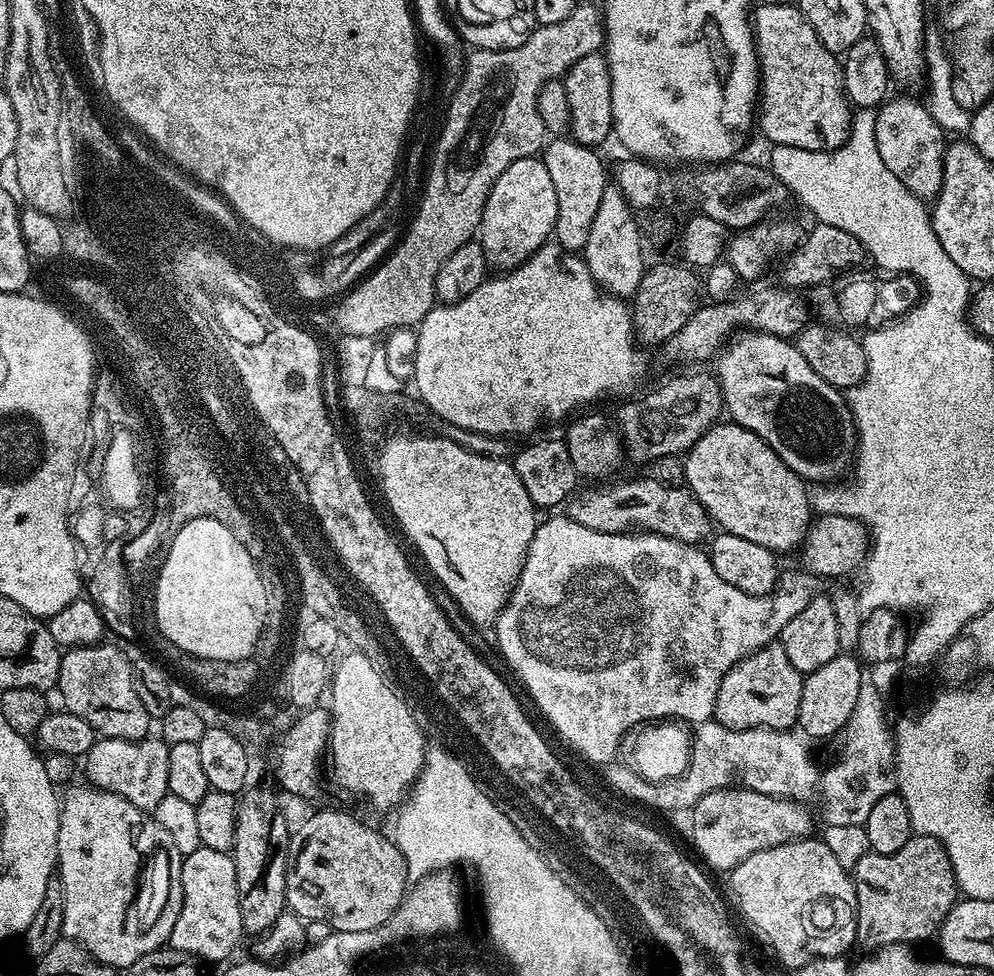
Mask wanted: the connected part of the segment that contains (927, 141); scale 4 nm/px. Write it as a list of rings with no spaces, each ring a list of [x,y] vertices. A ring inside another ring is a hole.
[[[900,94],[895,98],[889,98],[875,109],[876,121],[874,122],[874,138],[878,146],[878,154],[882,154],[882,162],[886,162],[886,170],[894,174],[920,200],[925,202],[935,201],[936,196],[940,193],[942,178],[944,177],[944,149],[946,147],[946,132],[940,128],[938,122],[931,116],[927,103],[916,100],[910,100],[909,95]]]

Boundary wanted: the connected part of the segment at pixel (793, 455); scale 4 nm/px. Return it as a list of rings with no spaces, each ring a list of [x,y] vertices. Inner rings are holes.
[[[744,330],[728,340],[715,364],[729,417],[758,434],[801,480],[836,482],[847,468],[849,471],[858,441],[845,393],[818,378],[791,339]]]

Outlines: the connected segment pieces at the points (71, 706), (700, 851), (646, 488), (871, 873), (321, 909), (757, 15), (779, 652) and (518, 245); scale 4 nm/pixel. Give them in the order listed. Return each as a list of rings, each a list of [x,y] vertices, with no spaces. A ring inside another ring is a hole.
[[[101,642],[85,648],[70,648],[61,655],[56,688],[64,699],[63,707],[90,722],[100,738],[142,740],[149,735],[150,717],[138,690],[134,690],[134,664],[120,648]]]
[[[723,788],[702,797],[690,809],[692,844],[696,852],[712,868],[731,873],[750,854],[770,850],[791,840],[803,840],[809,835],[814,816],[807,807],[794,800],[758,794],[749,788]]]
[[[628,480],[613,488],[592,488],[589,492],[581,491],[571,497],[566,504],[566,514],[571,520],[578,522],[578,526],[606,534],[633,530],[657,532],[659,536],[699,545],[709,539],[714,528],[712,519],[702,502],[698,502],[698,498],[694,498],[687,487],[679,487],[663,484],[660,480]]]
[[[913,835],[912,839],[894,854],[880,856],[869,851],[857,862],[854,869],[856,886],[856,944],[859,947],[875,950],[891,944],[911,945],[912,940],[928,940],[940,931],[940,924],[946,918],[953,904],[958,899],[958,889],[954,870],[950,866],[950,858],[942,846],[929,836]]]
[[[316,812],[308,820],[304,845],[295,849],[286,882],[287,907],[301,920],[327,922],[338,932],[374,930],[387,925],[400,909],[410,881],[407,864],[392,838],[383,836],[376,828],[355,820],[348,812]]]
[[[788,2],[788,4],[764,4],[760,9],[753,11],[750,16],[750,23],[752,25],[752,38],[756,42],[756,57],[760,59],[760,90],[758,93],[758,132],[761,132],[766,139],[769,140],[769,145],[775,146],[781,144],[782,146],[794,146],[798,150],[810,150],[811,152],[832,152],[835,148],[842,147],[848,141],[848,135],[852,133],[852,118],[854,115],[853,109],[848,102],[848,96],[844,92],[844,69],[841,61],[838,59],[837,53],[826,50],[826,46],[822,46],[822,42],[818,38],[818,34],[814,34],[814,26],[810,26],[810,22],[802,15],[800,9],[796,7],[795,3]]]
[[[779,642],[767,644],[741,660],[722,682],[716,699],[715,721],[734,730],[778,728],[788,730],[800,719],[804,676],[786,658]]]
[[[531,156],[514,162],[498,178],[494,190],[490,190],[490,198],[484,207],[480,219],[478,239],[484,247],[484,257],[497,273],[510,272],[522,262],[526,262],[542,245],[549,243],[550,237],[556,230],[558,218],[558,194],[554,192],[554,181],[550,178],[550,170],[546,170],[543,159]]]

